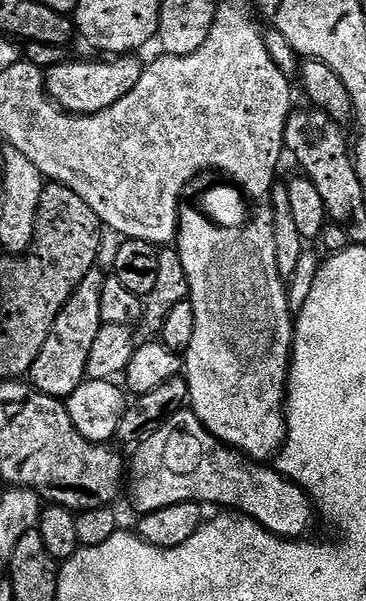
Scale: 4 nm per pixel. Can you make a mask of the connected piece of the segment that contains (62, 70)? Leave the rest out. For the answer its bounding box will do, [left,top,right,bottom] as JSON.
[45,55,145,115]

